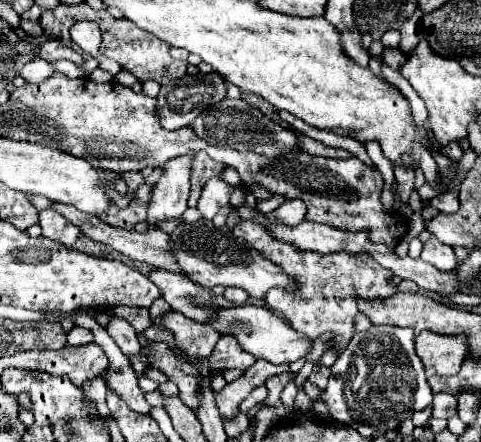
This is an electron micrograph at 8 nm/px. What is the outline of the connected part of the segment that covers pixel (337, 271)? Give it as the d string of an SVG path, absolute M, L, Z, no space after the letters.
M241 220L232 229L232 233L244 239L262 257L280 265L280 269L296 281L294 291L286 291L282 287L270 289L264 297L266 305L284 319L288 319L288 323L296 331L302 331L312 339L316 339L324 331L336 333L334 347L340 351L344 351L344 345L348 345L348 341L354 335L354 315L358 313L356 297L362 295L364 299L374 299L374 297L388 297L398 291L396 285L390 283L392 273L388 269L382 269L382 265L378 265L374 259L368 259L366 253L350 255L346 251L338 251L322 255L316 251L302 251L292 243L274 239L264 225L259 225L255 221Z

